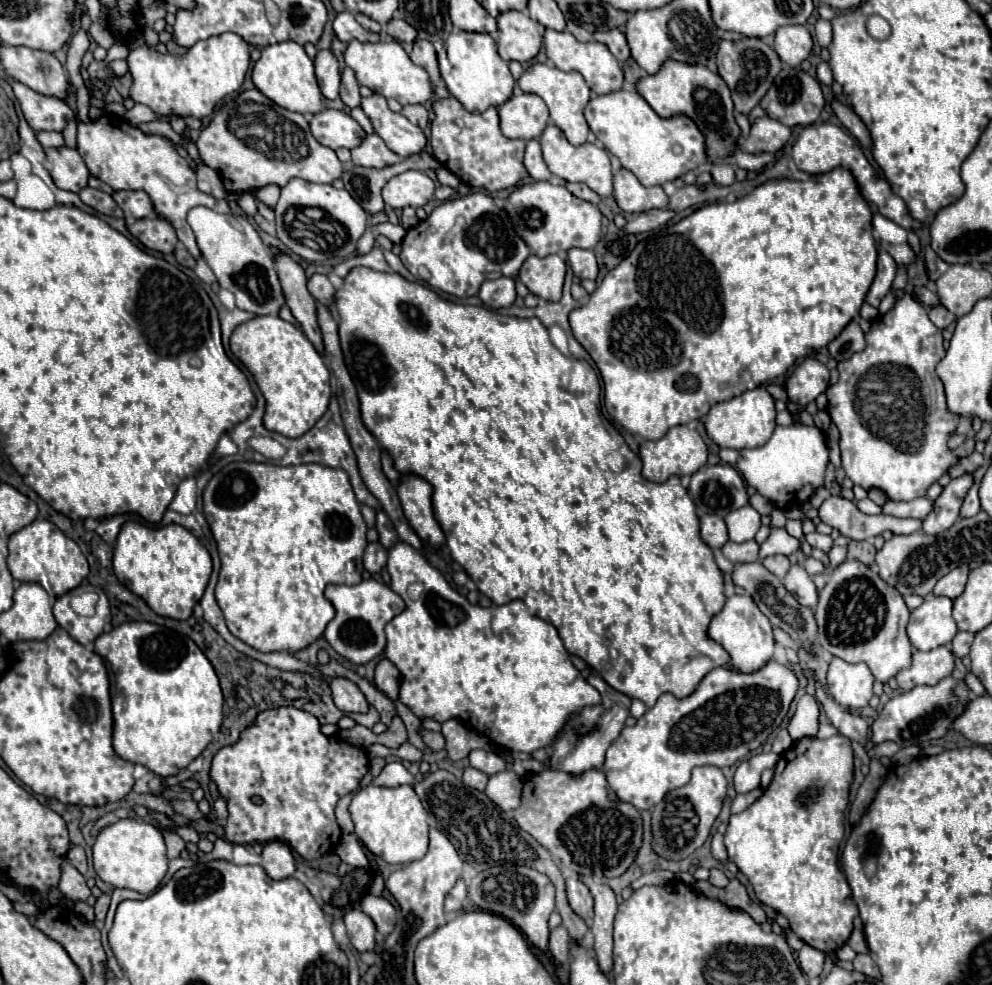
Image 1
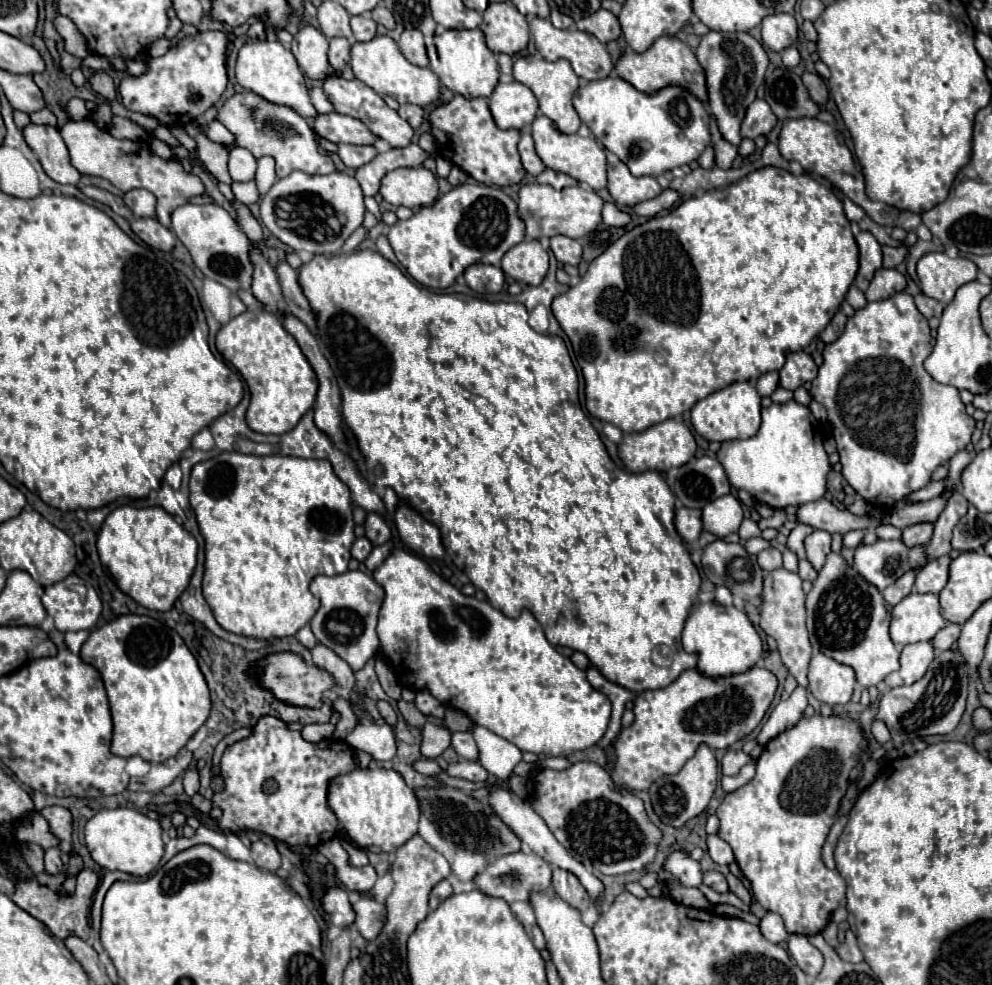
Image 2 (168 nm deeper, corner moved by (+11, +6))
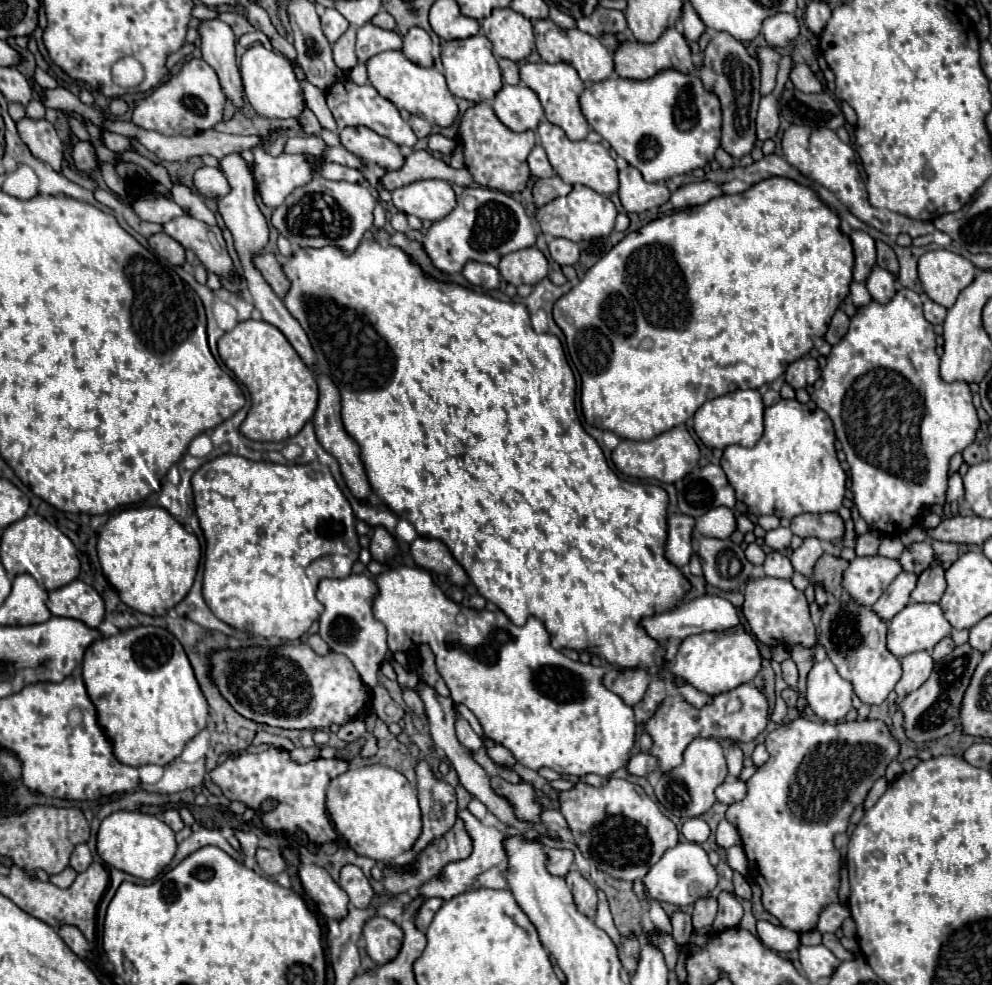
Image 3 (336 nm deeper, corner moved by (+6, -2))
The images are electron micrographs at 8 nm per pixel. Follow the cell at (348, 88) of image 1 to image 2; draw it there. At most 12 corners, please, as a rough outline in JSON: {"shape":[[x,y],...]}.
{"shape":[[347,38],[329,42],[329,64],[335,74],[349,62],[351,42]]}

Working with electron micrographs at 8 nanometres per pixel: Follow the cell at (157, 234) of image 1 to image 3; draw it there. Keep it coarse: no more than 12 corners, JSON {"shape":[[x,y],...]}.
{"shape":[[164,232],[148,238],[156,250],[168,262],[182,266],[184,248]]}

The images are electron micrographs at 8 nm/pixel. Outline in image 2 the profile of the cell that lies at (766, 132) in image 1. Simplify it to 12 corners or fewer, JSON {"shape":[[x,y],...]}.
{"shape":[[757,98],[741,124],[743,138],[769,134],[777,118]]}

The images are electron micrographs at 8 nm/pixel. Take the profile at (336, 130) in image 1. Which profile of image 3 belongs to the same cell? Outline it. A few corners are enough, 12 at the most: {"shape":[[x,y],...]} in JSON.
{"shape":[[366,126],[340,130],[340,144],[384,170],[404,164],[400,148]]}

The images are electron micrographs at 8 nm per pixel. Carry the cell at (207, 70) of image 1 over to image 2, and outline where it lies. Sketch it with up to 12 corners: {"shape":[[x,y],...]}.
{"shape":[[223,32],[185,36],[121,102],[187,126],[225,92]]}

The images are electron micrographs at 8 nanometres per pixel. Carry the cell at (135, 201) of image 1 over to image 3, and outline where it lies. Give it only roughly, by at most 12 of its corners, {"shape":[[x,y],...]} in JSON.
{"shape":[[142,198],[132,208],[142,220],[166,224],[186,214],[174,200]]}

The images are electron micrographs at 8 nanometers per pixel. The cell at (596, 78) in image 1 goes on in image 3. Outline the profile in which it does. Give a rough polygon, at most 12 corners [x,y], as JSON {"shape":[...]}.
{"shape":[[534,22],[536,50],[550,64],[566,62],[582,82],[602,82],[614,58],[598,38]]}

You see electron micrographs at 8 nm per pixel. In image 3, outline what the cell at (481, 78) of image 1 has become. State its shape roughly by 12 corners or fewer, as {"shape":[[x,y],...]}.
{"shape":[[482,34],[442,46],[454,96],[492,100],[504,86]]}

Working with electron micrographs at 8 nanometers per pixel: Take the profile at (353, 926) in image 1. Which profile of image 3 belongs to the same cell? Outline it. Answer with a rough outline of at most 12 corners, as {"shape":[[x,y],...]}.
{"shape":[[320,866],[300,880],[328,920],[348,914],[348,894]]}

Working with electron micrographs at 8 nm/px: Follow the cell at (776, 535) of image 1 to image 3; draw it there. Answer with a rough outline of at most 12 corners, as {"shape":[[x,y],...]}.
{"shape":[[754,542],[746,548],[746,558],[762,566],[764,550]]}

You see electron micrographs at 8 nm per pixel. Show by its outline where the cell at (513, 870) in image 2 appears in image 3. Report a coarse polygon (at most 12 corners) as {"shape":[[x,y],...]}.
{"shape":[[552,848],[546,868],[554,876],[566,876],[572,868],[570,850]]}

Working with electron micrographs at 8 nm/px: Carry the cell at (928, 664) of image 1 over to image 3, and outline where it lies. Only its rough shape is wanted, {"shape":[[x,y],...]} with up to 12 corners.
{"shape":[[930,652],[902,658],[898,694],[918,690],[930,676],[934,660]]}

